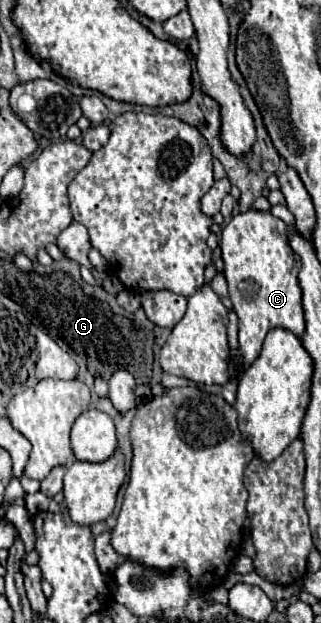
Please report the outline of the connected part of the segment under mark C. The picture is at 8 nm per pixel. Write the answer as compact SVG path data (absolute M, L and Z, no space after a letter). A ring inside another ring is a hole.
M247 209L245 213L235 215L221 233L221 253L225 263L223 275L227 279L233 309L239 317L239 349L243 369L259 357L265 333L269 329L285 327L297 335L305 331L301 287L297 281L301 259L289 247L293 233L293 225L287 225L279 217L271 215L271 211L257 209Z

